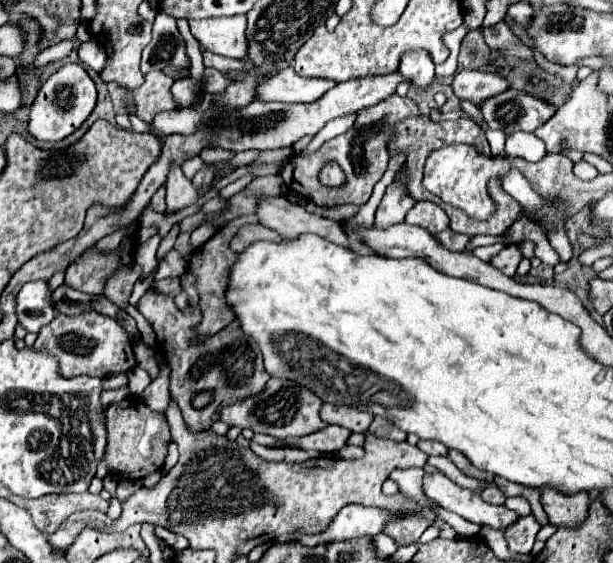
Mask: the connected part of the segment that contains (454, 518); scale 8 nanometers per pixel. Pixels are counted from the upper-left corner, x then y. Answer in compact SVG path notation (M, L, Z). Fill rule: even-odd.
M441 507L434 509L434 511L436 512L436 515L439 519L442 519L445 522L449 523L458 534L464 537L474 536L474 534L478 534L481 529L480 525L471 523L461 516L453 512L444 510Z

